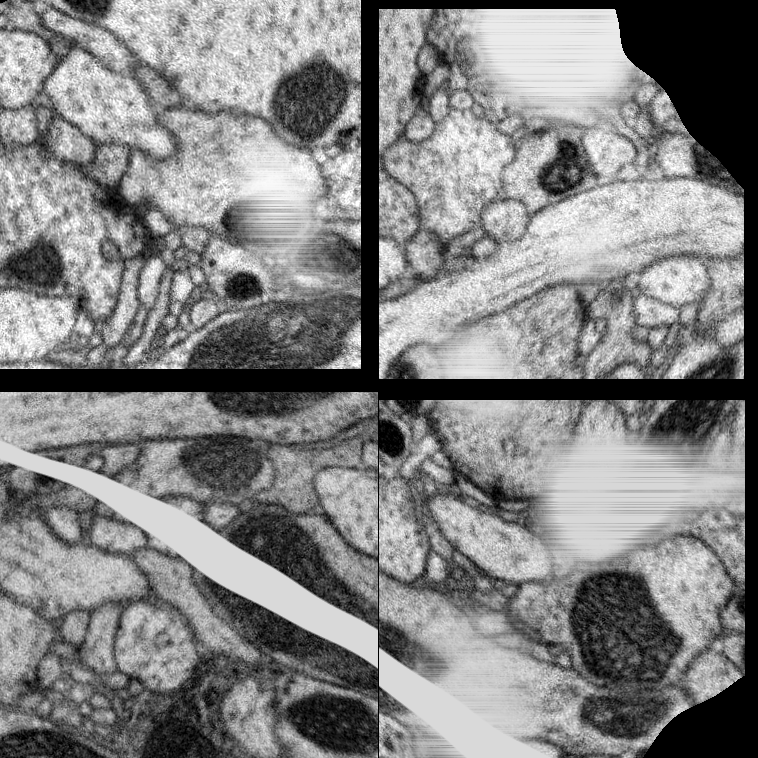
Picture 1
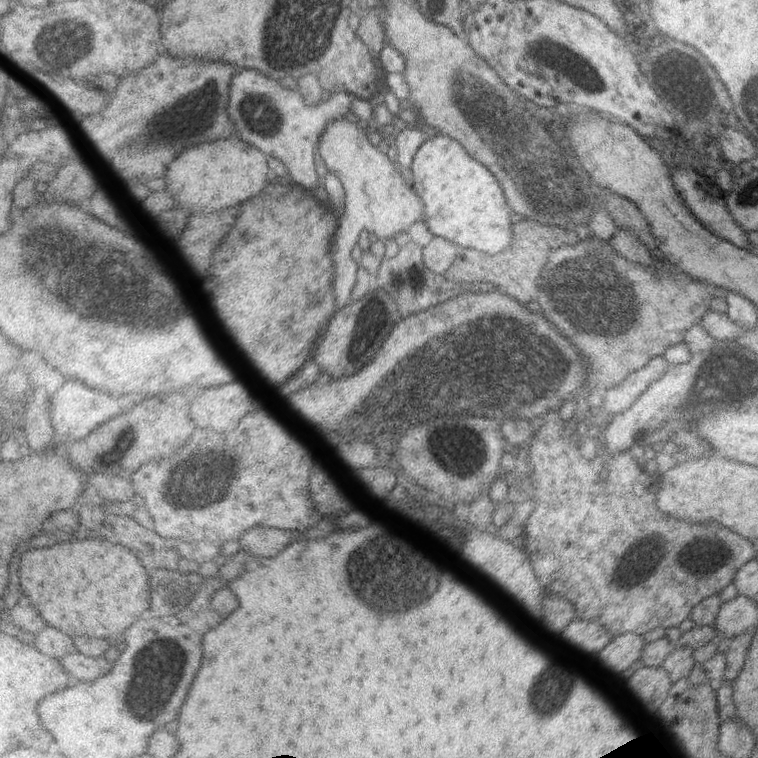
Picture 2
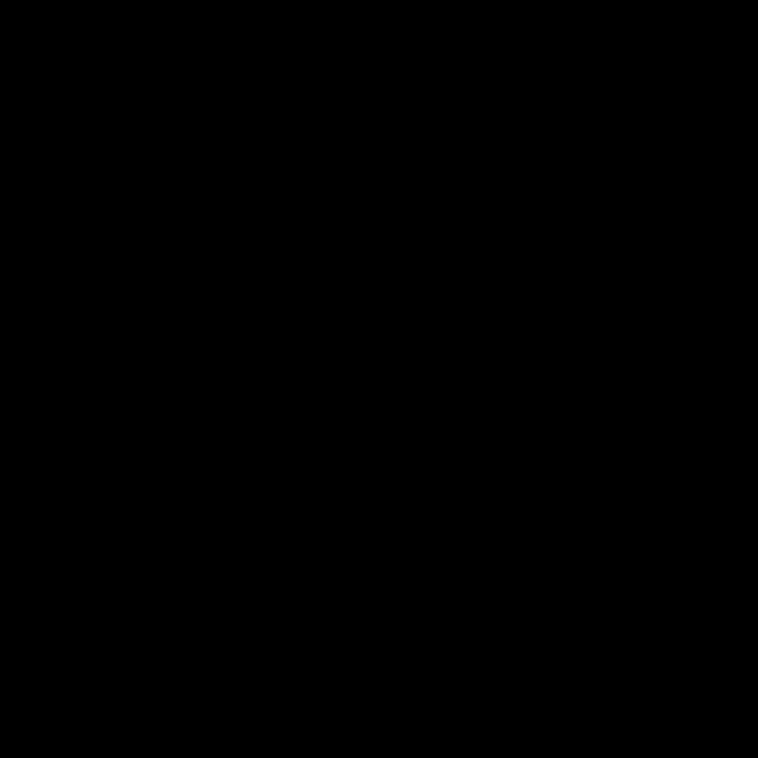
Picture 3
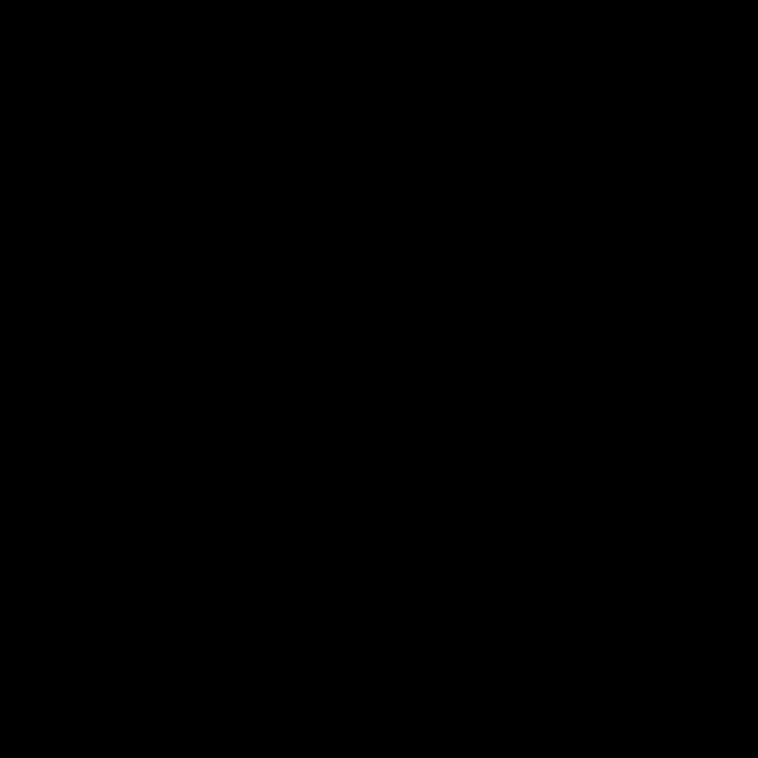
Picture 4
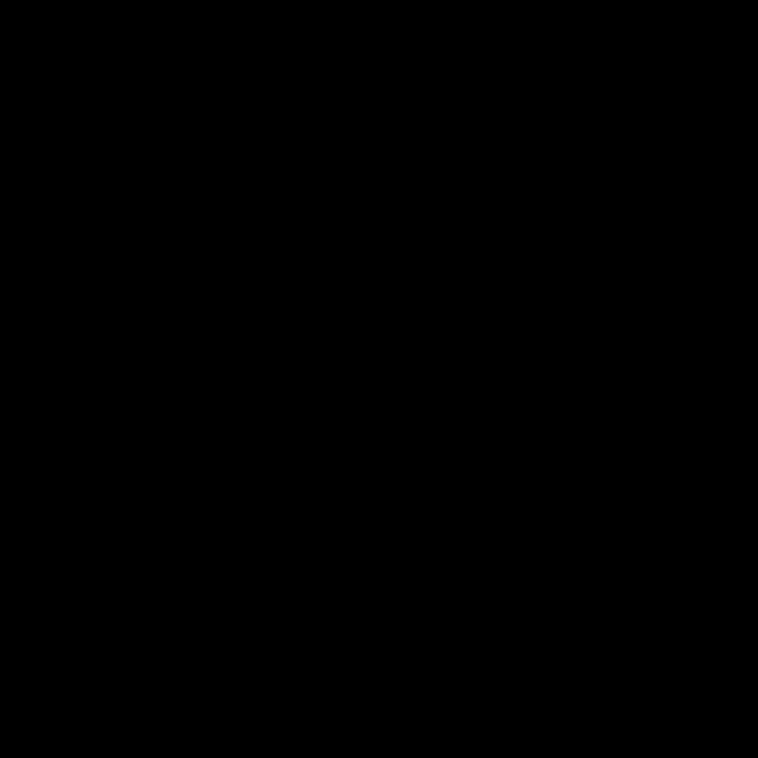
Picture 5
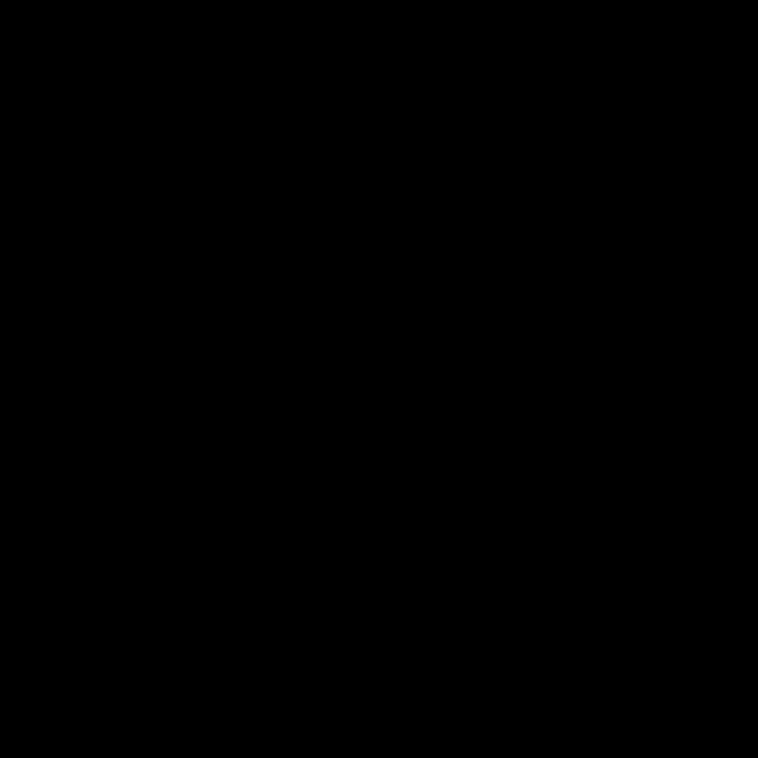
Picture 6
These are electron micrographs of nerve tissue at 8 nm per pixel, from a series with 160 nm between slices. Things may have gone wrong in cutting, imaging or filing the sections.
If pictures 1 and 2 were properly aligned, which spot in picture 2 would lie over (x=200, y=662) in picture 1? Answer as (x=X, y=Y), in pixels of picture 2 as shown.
(x=637, y=152)

